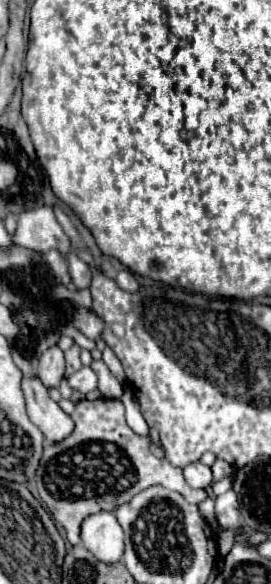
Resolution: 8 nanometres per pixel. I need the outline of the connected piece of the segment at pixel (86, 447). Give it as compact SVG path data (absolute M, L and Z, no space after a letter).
M82 399L72 413L76 423L70 437L52 447L44 447L40 469L36 471L36 485L40 499L48 505L52 519L66 529L66 539L72 545L80 543L80 525L88 515L98 511L114 511L114 507L128 503L134 495L152 485L178 491L188 503L206 499L204 489L192 489L182 475L166 459L158 459L148 449L148 439L136 435L124 419L124 405L120 399Z

